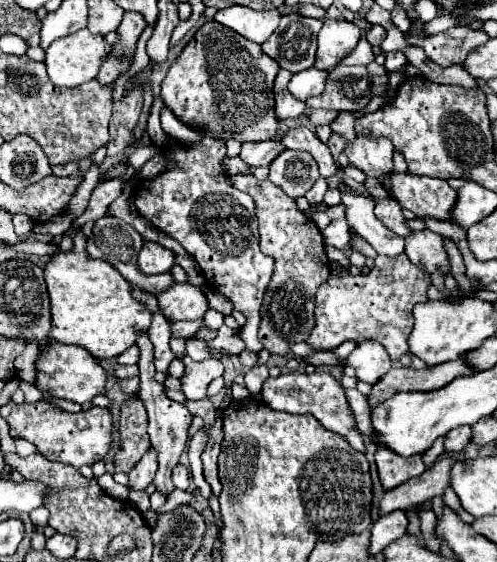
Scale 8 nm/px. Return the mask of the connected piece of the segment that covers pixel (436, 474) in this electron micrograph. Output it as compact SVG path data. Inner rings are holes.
M440 457L436 463L426 469L420 477L412 477L398 485L396 489L386 491L386 495L380 501L380 513L390 513L396 509L410 509L412 505L420 505L434 495L444 495L444 491L450 487L452 481L452 467L464 459L454 459L454 457Z

